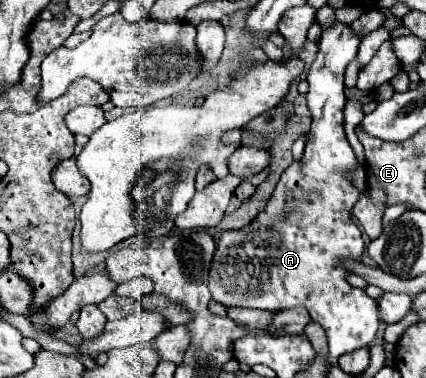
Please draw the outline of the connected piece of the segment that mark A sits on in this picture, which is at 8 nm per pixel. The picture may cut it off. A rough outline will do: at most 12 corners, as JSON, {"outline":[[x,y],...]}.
{"outline":[[322,32],[304,156],[250,226],[222,232],[212,300],[306,306],[332,362],[370,346],[344,70],[360,38]]}

